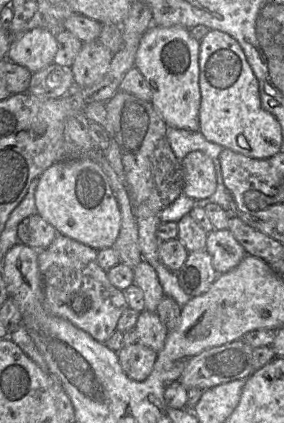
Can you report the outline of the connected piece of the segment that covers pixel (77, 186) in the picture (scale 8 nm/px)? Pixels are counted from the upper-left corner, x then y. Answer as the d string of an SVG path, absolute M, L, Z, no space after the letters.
M94 160L56 162L38 180L35 192L37 214L59 234L96 251L113 247L120 232L121 213L106 174Z

